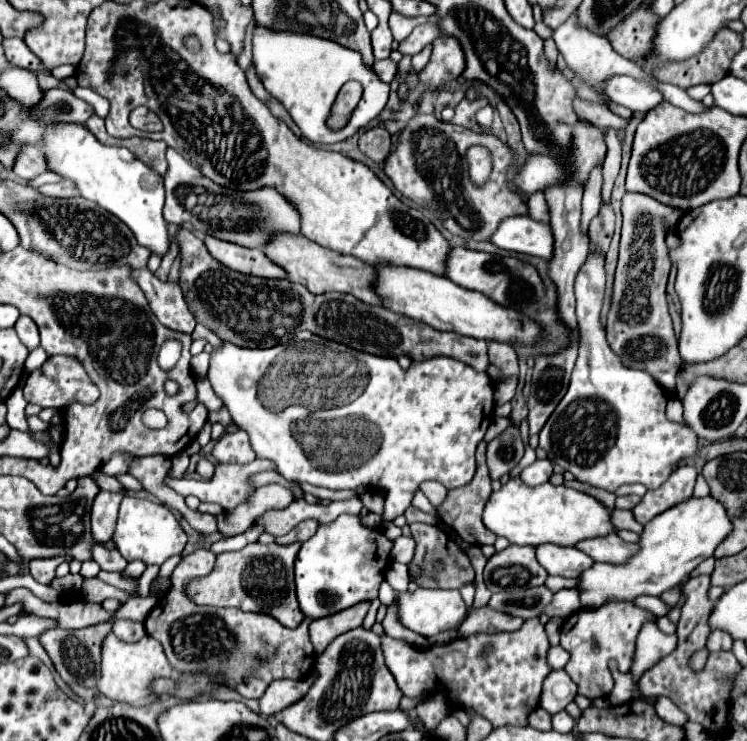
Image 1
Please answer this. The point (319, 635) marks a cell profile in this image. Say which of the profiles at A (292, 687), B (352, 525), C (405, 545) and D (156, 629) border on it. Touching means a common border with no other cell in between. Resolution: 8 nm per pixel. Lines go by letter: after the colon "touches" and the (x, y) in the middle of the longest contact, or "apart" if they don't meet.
A: apart
B: touches (342, 610)
C: apart
D: touches (310, 639)

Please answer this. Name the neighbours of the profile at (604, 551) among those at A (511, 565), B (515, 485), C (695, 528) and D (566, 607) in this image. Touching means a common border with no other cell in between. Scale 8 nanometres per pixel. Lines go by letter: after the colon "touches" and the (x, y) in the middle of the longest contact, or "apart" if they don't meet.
A: apart
B: touches (596, 537)
C: touches (621, 564)
D: apart

